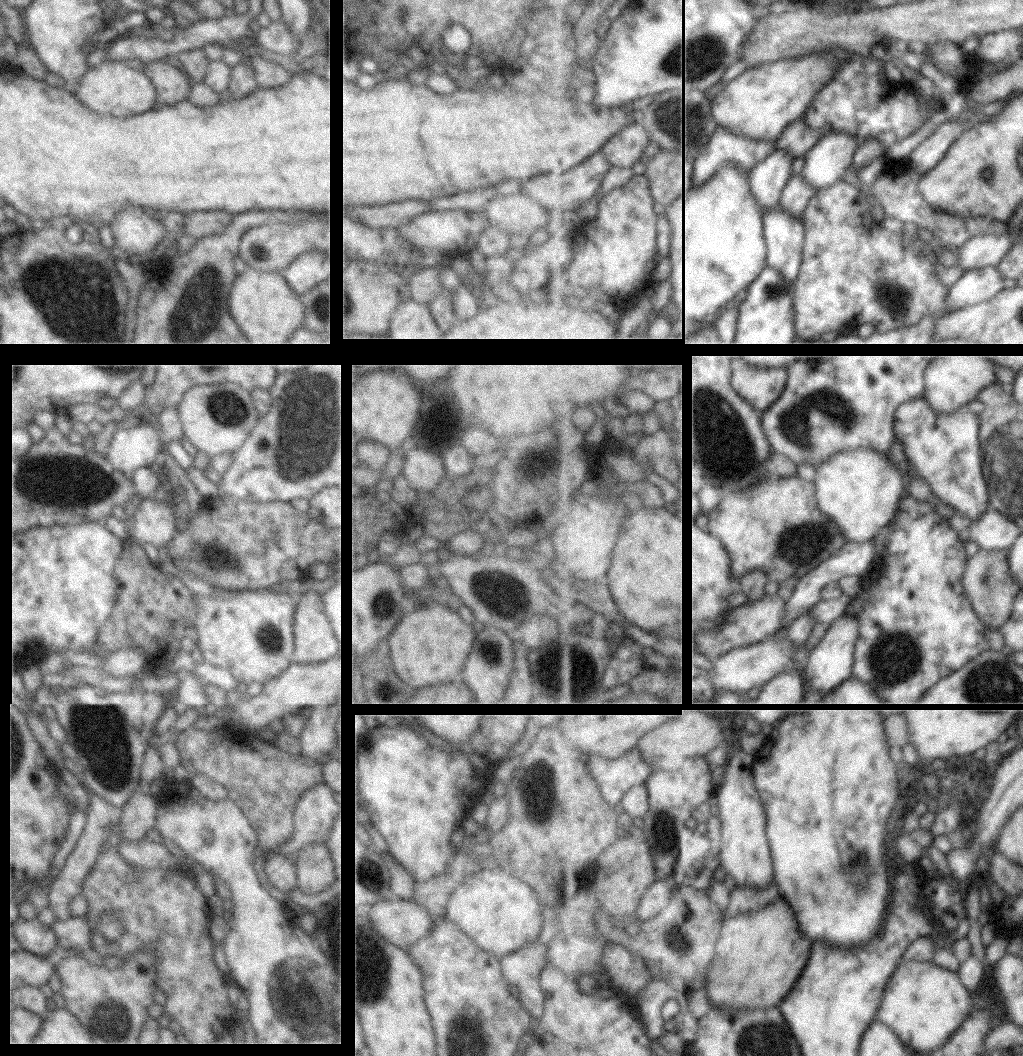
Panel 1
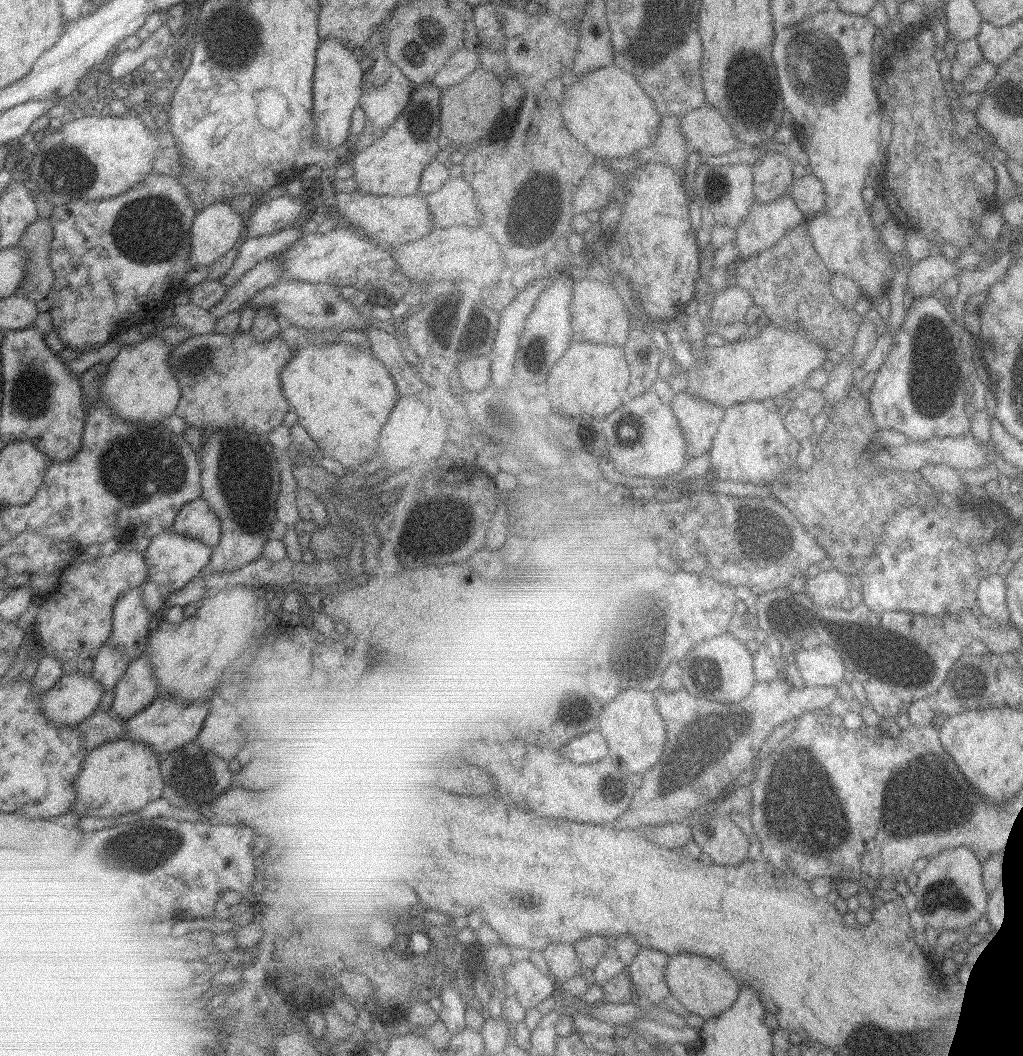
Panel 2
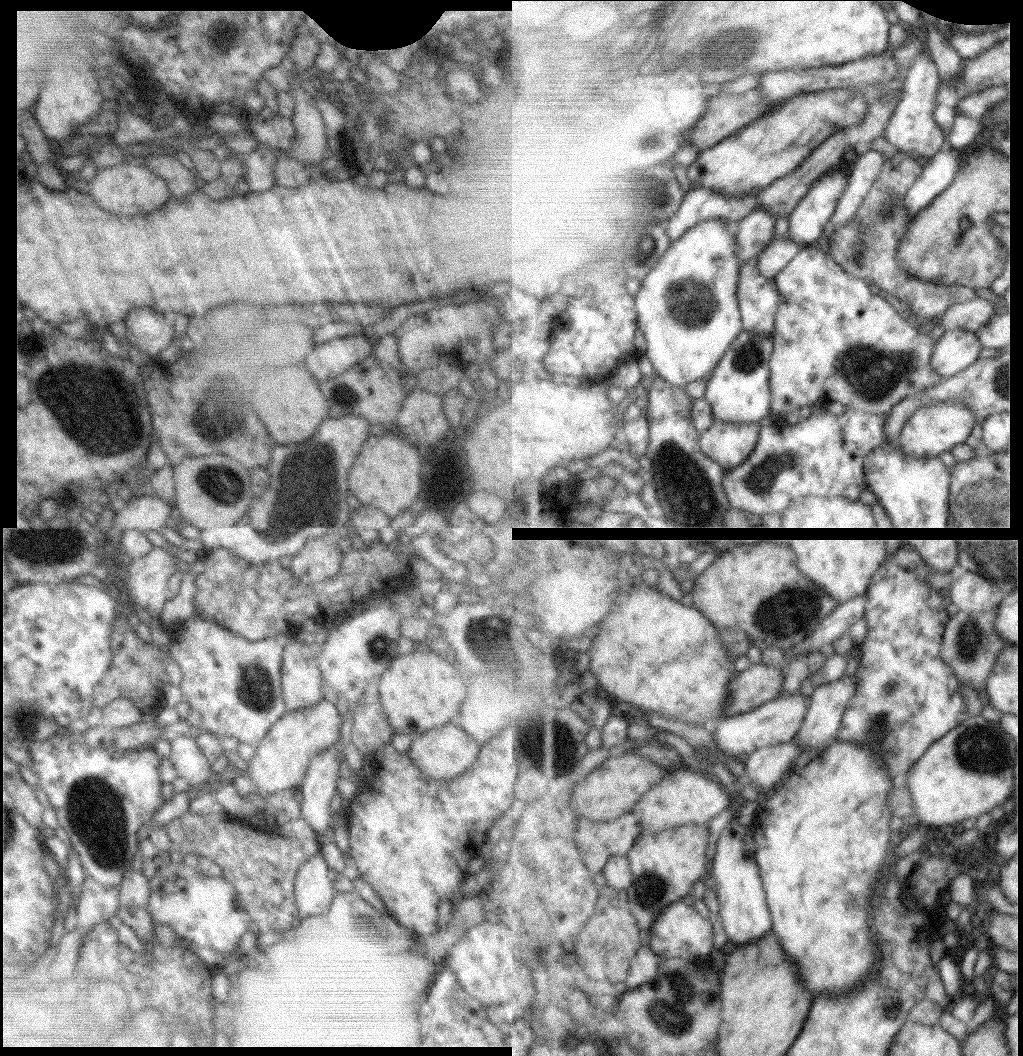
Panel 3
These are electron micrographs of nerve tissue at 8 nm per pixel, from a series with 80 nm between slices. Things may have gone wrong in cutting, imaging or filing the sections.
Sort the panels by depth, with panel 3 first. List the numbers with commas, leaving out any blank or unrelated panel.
3, 1, 2

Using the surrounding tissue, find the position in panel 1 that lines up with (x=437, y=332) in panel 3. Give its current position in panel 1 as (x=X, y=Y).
(x=434, y=234)

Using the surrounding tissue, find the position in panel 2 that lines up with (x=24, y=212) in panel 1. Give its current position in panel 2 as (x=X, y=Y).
(x=827, y=896)

